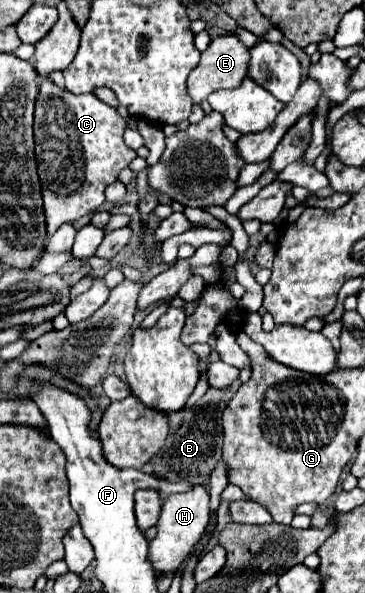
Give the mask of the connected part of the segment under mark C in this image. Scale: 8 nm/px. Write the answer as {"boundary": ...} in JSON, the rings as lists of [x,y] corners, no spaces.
{"boundary":[[[48,79],[40,81],[34,115],[36,161],[42,183],[46,231],[52,235],[62,223],[94,213],[104,203],[104,189],[114,183],[122,169],[138,157],[124,143],[126,121],[114,107],[98,101],[92,93],[72,95]]]}

